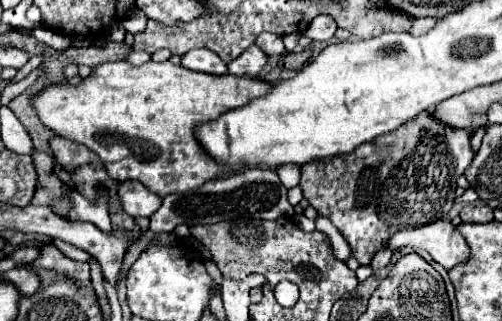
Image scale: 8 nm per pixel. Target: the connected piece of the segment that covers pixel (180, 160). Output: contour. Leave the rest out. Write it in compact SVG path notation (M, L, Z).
M105 62L89 74L89 78L81 80L77 86L71 84L49 84L41 92L31 98L31 104L41 120L41 124L53 130L57 136L79 142L93 150L111 178L125 182L125 180L139 180L151 192L165 196L169 192L185 192L201 186L207 180L217 178L225 168L217 166L209 156L203 154L199 148L193 126L205 120L213 120L219 114L243 106L253 98L263 96L271 90L273 84L255 80L255 78L237 78L231 74L225 76L211 76L187 70L183 66L175 66L167 62L147 62L143 66L133 66L129 62Z

